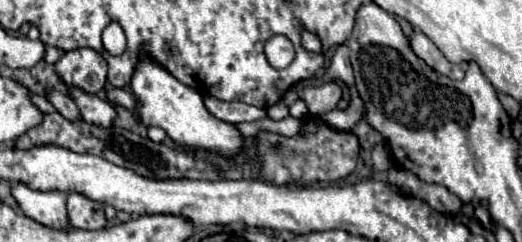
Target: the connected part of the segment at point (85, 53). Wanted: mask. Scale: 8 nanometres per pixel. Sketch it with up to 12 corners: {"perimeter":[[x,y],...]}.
{"perimeter":[[92,48],[66,52],[54,72],[68,86],[98,94],[108,64]]}

